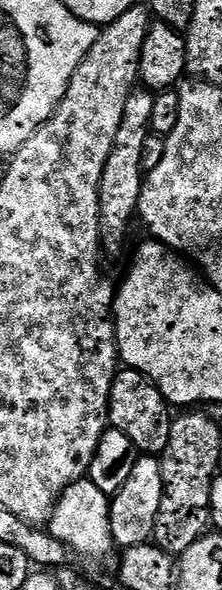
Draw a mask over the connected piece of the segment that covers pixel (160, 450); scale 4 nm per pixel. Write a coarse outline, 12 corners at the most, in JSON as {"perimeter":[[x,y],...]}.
{"perimeter":[[132,369],[111,385],[112,430],[160,457],[174,416],[161,390]]}

